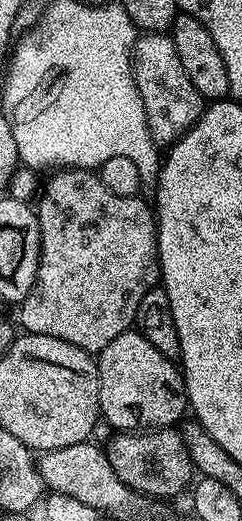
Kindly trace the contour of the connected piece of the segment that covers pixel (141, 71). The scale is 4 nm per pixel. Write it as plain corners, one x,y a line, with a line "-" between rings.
139,34
134,41
132,58
136,89
140,89
140,101
144,101
144,113
151,141
156,145
175,143
202,115
204,110
202,95
196,93
192,81
188,81
188,73
184,73
184,65
180,65
180,56
176,53
176,45
169,34

